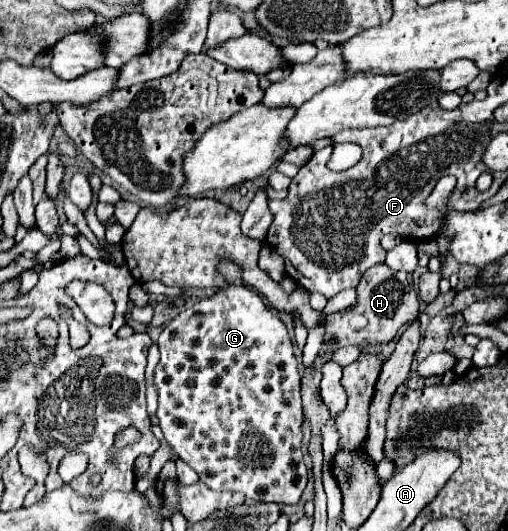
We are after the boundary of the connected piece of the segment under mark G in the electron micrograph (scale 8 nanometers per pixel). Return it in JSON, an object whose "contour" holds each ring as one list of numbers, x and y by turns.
{"contour":[[224,258,218,272,228,286,180,312,158,338,160,362,154,370,154,386,158,390,156,416,162,434,178,458,194,468,208,488,242,492,246,498,260,502,296,504,306,486,308,468,300,450,304,414,294,344,286,324,240,280,240,264]]}

